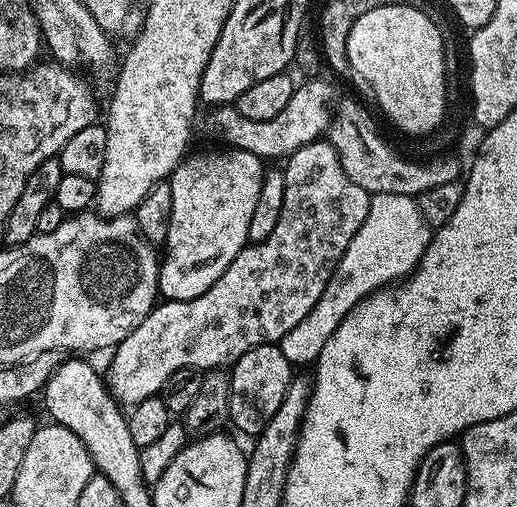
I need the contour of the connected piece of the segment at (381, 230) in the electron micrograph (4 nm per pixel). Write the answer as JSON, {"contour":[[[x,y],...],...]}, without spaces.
{"contour":[[[394,191],[376,192],[369,203],[365,223],[361,223],[349,247],[345,247],[329,283],[325,283],[325,291],[321,291],[321,297],[317,299],[317,303],[313,303],[309,315],[305,315],[305,319],[301,319],[301,323],[297,323],[293,331],[289,331],[277,342],[285,359],[293,367],[314,362],[329,335],[333,335],[341,319],[357,302],[364,301],[376,289],[410,277],[418,269],[419,260],[427,250],[432,236],[432,226],[421,215],[419,202],[415,197],[407,197],[404,193]]]}

